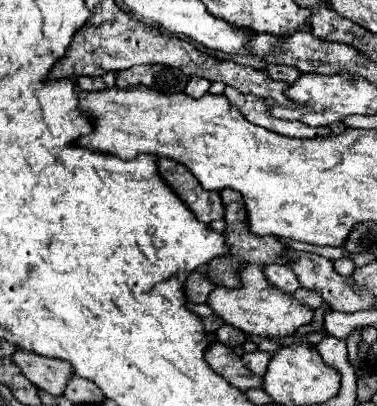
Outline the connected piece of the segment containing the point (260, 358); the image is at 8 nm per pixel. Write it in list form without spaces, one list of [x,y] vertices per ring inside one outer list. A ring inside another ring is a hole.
[[[260,350],[242,356],[244,366],[246,366],[252,374],[256,374],[256,376],[264,376],[266,366],[268,366],[268,360],[270,360],[270,354],[268,354],[268,352],[260,352]]]

